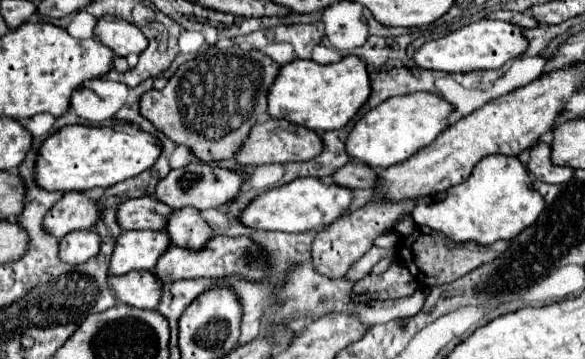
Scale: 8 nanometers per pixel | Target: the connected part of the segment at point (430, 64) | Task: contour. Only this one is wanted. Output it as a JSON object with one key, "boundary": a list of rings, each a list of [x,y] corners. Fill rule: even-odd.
{"boundary":[[[482,19],[482,21],[470,23],[466,27],[460,27],[452,33],[448,33],[446,37],[424,43],[414,53],[414,61],[422,69],[436,69],[436,71],[446,71],[446,73],[466,73],[466,71],[476,71],[476,69],[498,69],[506,61],[522,55],[526,51],[526,47],[528,47],[528,41],[524,39],[520,27],[506,23],[506,21]]]}

